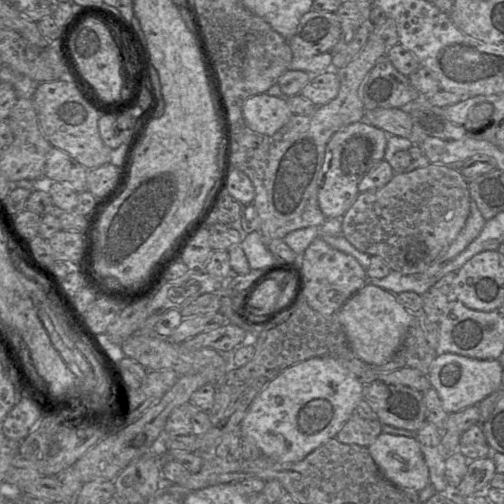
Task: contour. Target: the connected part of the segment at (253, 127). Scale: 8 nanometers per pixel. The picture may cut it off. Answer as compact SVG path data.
M266 93L247 98L242 105L245 126L252 132L273 136L293 115L287 98L273 97Z

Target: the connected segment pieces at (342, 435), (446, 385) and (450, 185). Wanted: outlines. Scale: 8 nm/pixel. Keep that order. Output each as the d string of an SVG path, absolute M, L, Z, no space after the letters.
M353 413L335 439L344 444L356 444L368 447L382 432L382 423L376 420L367 420Z
M440 352L434 359L427 374L449 414L461 411L469 406L478 405L491 393L502 388L503 367L497 359L476 359L455 353Z
M430 163L423 168L395 173L384 187L360 193L341 217L342 236L359 251L381 257L391 270L419 274L445 252L461 232L470 214L471 201L468 183L458 170Z

